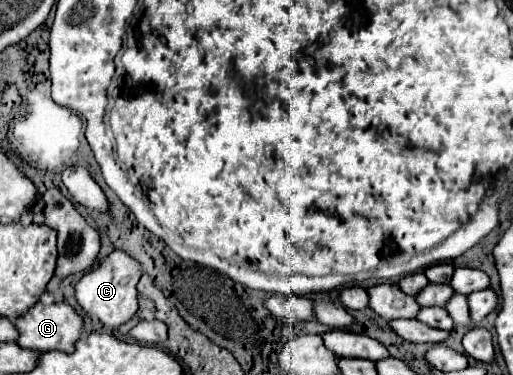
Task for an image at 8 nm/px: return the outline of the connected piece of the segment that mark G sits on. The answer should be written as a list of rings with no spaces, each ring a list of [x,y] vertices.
[[[59,302],[59,304],[35,304],[29,308],[25,314],[17,318],[17,328],[19,328],[19,338],[17,344],[23,348],[39,350],[39,352],[49,352],[49,350],[61,350],[71,354],[75,350],[75,342],[81,338],[83,332],[83,318],[75,312],[73,306]]]

